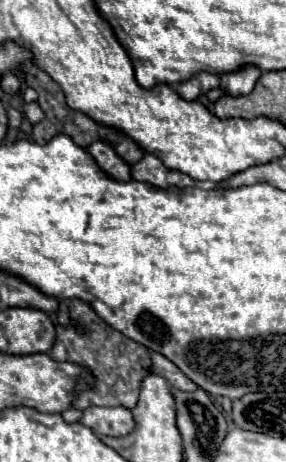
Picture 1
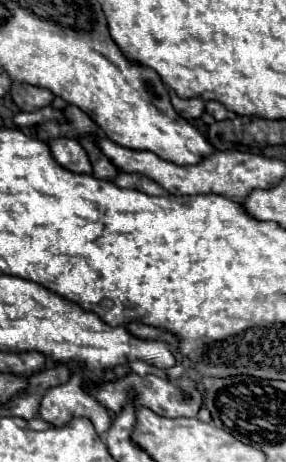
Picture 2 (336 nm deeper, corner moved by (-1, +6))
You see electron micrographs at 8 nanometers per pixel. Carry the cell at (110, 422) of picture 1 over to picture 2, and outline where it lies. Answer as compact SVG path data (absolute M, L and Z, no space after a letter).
M75 364L73 370L67 385L53 387L43 395L39 415L53 425L65 425L75 417L87 417L101 435L111 427L111 415L99 401L81 389L85 369Z

